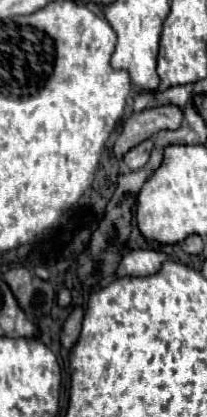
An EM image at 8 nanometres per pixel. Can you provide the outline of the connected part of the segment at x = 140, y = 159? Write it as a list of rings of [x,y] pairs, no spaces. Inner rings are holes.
[[[147,139],[147,141],[143,141],[141,145],[133,147],[133,149],[123,157],[125,165],[127,165],[129,169],[139,169],[139,167],[143,167],[143,165],[149,161],[151,149],[153,149],[153,139]]]

